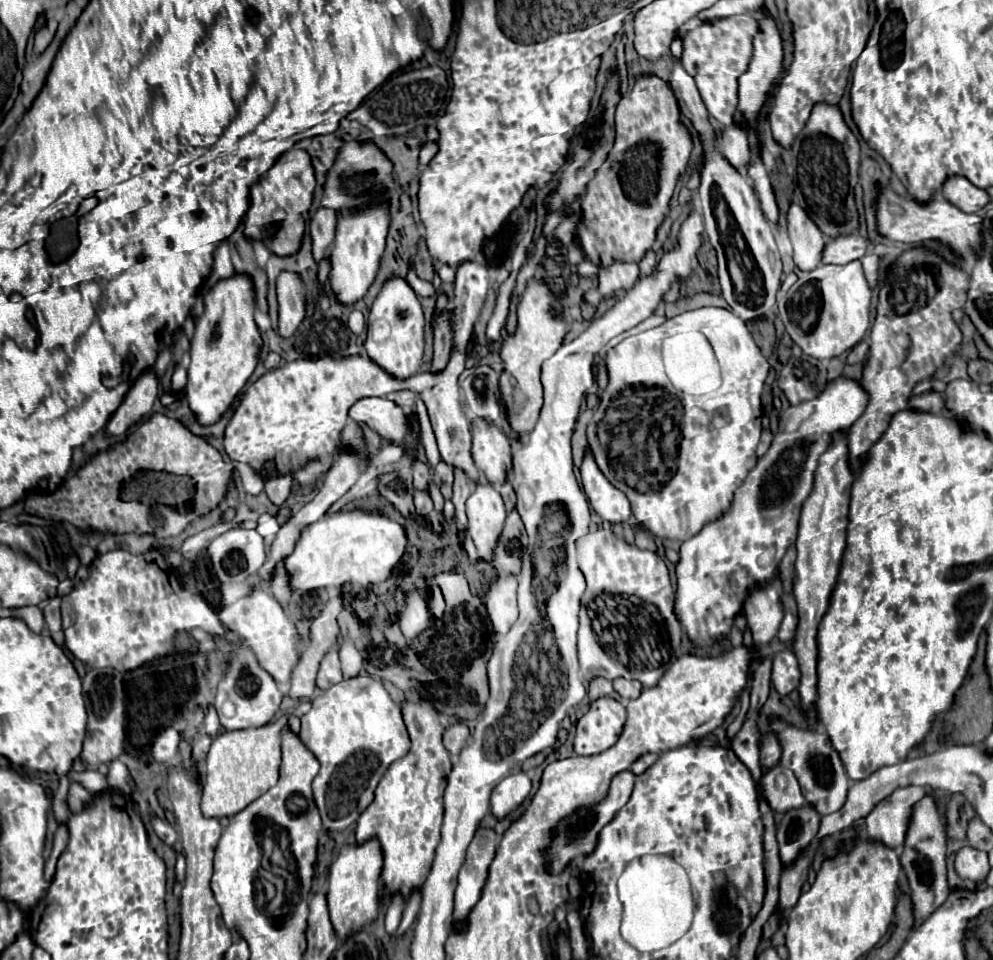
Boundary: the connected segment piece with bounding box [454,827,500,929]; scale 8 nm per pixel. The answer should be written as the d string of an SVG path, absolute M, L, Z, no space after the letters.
M478 827L466 855L466 863L460 867L458 873L458 887L456 887L456 903L454 903L454 925L460 929L464 919L468 917L470 909L478 903L482 895L482 887L488 877L488 867L496 855L500 835L494 829Z

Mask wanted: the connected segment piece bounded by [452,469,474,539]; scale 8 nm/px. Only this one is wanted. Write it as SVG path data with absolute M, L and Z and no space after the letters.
M462 469L454 471L454 495L452 495L452 503L456 507L456 521L458 521L458 529L460 529L460 539L466 533L466 511L464 511L464 503L468 499L468 495L472 493L472 481L466 477L466 473Z

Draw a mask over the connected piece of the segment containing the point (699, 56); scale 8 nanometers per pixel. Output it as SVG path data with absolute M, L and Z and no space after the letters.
M742 13L704 21L700 27L688 31L684 37L682 67L688 71L688 75L694 77L708 113L724 125L728 125L734 117L738 103L738 77L748 69L748 63L752 59L752 39L758 31L758 21L752 15Z

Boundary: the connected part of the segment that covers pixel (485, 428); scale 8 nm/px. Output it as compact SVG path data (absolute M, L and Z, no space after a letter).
M476 417L472 421L472 459L490 483L504 483L512 467L510 439L492 421Z

